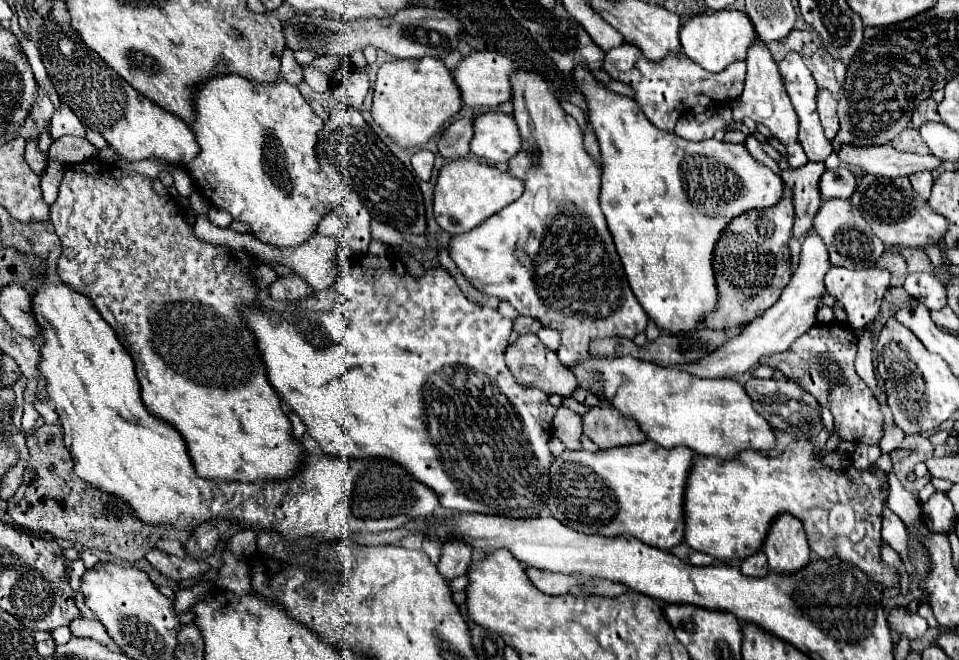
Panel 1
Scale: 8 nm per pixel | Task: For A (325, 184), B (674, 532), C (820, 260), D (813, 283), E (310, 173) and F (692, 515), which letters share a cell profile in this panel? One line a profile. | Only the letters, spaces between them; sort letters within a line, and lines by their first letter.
A E
B
C D
F

